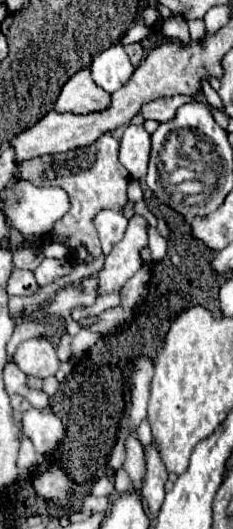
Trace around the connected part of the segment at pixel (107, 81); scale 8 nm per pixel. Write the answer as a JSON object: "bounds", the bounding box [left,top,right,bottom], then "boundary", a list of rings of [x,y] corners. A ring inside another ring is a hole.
{"bounds":[89,45,135,93],"boundary":[[[111,45],[109,49],[105,49],[97,57],[93,57],[89,71],[91,71],[95,85],[105,89],[107,93],[115,93],[129,81],[129,77],[135,69],[129,63],[129,57],[123,51],[123,47]]]}

